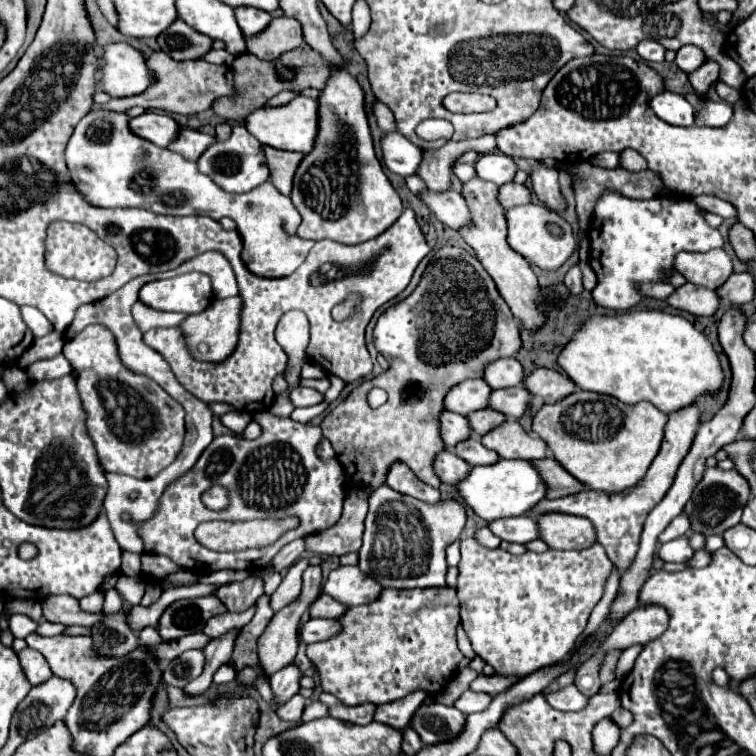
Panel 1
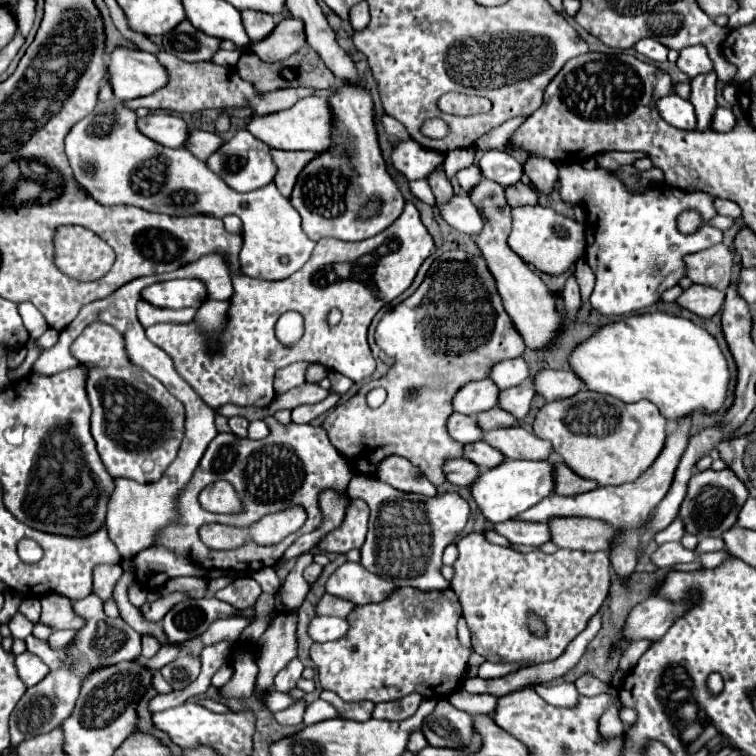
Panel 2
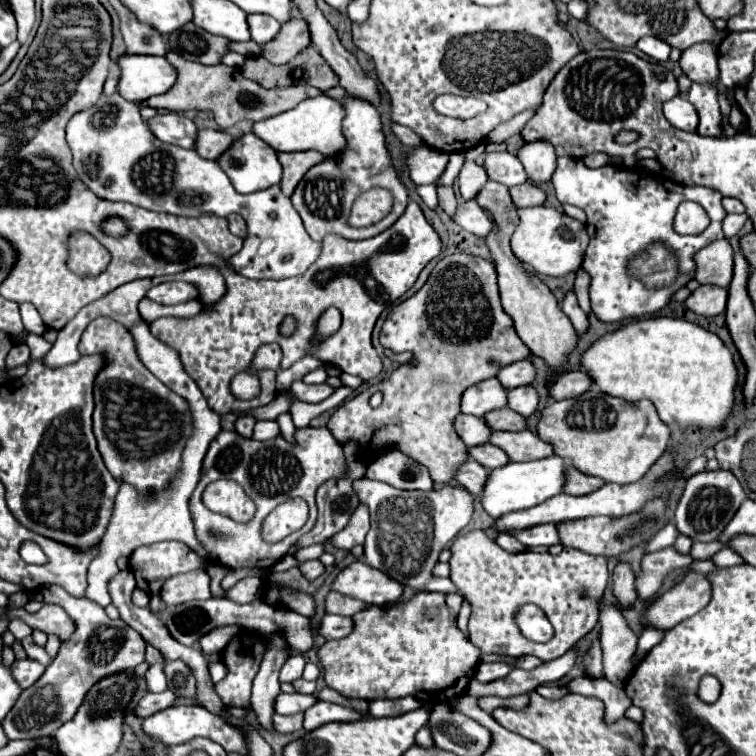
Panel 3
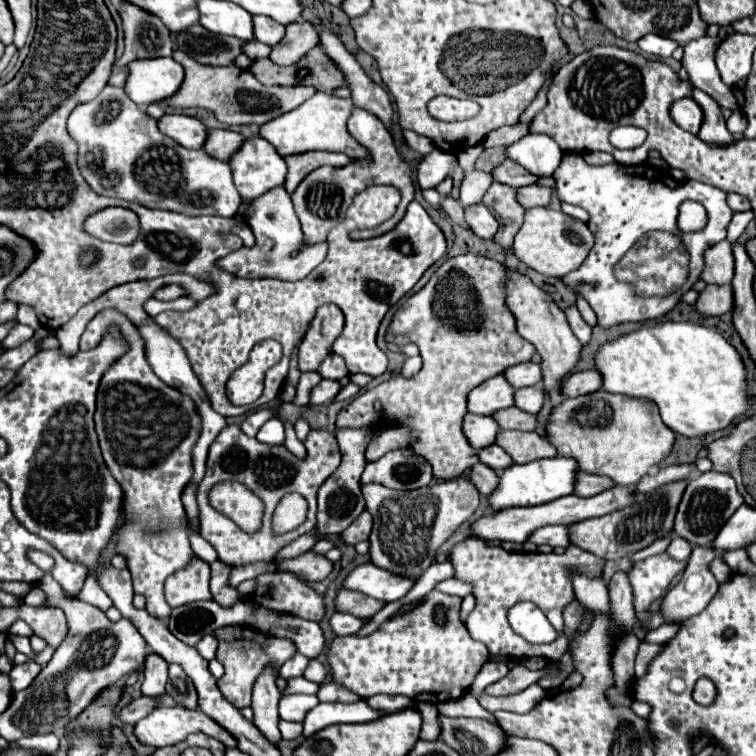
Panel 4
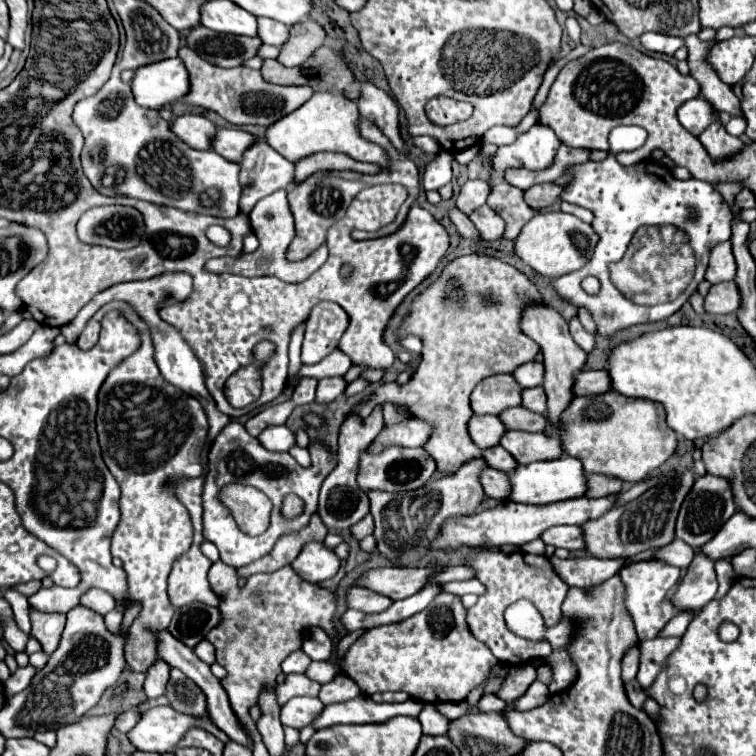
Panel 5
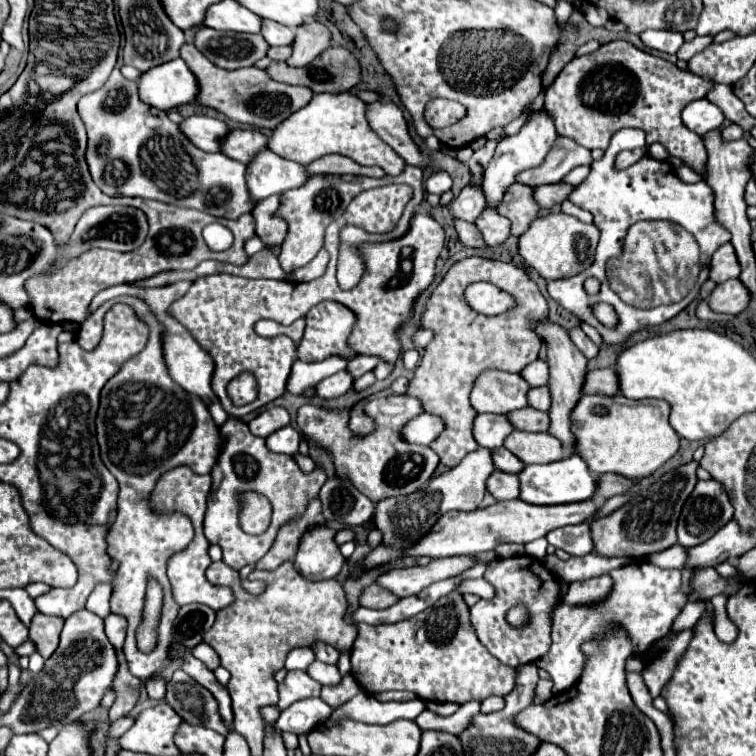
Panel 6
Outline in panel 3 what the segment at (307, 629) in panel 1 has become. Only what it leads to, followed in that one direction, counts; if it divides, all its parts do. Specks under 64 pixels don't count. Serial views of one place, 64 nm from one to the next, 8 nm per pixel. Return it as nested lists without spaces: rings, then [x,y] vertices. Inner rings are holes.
[[[326,614],[316,632],[326,638],[326,640],[336,640],[336,638],[344,638],[352,632],[352,618],[346,618],[346,616],[336,616],[336,614]]]

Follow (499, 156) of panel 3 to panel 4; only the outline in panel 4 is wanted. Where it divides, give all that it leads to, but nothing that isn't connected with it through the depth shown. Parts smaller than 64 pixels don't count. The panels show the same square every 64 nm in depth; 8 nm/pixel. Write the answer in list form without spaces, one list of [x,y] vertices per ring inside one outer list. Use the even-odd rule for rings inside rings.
[[[510,158],[502,160],[494,170],[492,170],[492,178],[502,182],[502,184],[508,184],[512,188],[518,188],[518,186],[528,186],[528,184],[534,184],[538,178],[532,176],[528,170],[524,170],[520,164],[512,162]]]

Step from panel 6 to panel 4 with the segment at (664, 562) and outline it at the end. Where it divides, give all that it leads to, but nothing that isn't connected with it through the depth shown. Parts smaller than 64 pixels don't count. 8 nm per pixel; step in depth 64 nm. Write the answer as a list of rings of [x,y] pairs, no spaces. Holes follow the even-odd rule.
[[[676,536],[676,538],[672,538],[672,542],[670,542],[670,546],[668,546],[666,552],[668,552],[672,558],[676,556],[678,560],[684,560],[684,558],[690,556],[690,552],[692,552],[692,544],[690,544],[688,540]]]

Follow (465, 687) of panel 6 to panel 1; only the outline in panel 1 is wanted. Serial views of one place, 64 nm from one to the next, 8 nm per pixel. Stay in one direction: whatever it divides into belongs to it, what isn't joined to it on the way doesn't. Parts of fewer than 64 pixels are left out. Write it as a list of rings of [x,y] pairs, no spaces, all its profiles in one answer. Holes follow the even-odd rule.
[[[448,586],[412,588],[412,590],[384,588],[376,602],[348,608],[344,616],[338,618],[338,622],[342,626],[340,634],[334,634],[324,642],[308,644],[306,654],[316,664],[322,690],[334,694],[340,702],[348,706],[358,706],[364,702],[372,704],[394,702],[414,690],[426,690],[430,696],[438,694],[452,678],[456,664],[464,658],[456,646],[460,602],[456,598],[456,590]]]

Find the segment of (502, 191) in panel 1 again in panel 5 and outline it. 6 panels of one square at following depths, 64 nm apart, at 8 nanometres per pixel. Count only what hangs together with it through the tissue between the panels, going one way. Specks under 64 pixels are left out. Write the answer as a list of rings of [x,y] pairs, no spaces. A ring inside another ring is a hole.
[[[536,184],[524,192],[524,200],[534,210],[542,210],[542,208],[550,206],[560,196],[560,192],[562,192],[562,188],[556,184]]]

